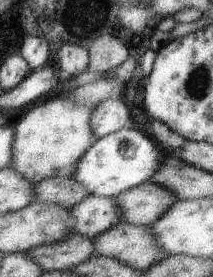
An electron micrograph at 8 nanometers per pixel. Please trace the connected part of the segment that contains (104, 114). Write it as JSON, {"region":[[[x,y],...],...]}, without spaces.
{"region":[[[112,98],[91,111],[91,128],[97,139],[121,130],[129,119],[127,100]]]}

